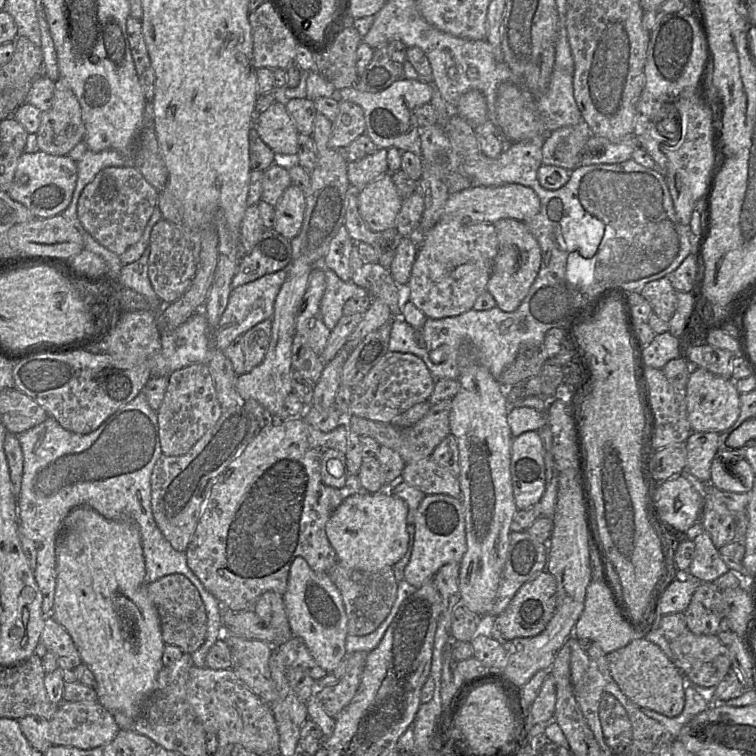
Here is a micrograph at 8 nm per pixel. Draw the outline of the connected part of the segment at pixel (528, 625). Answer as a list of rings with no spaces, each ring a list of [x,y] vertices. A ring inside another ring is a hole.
[[[548,571],[541,572],[537,577],[524,583],[504,611],[495,617],[490,637],[504,645],[515,638],[540,634],[553,617],[556,593],[556,579]]]

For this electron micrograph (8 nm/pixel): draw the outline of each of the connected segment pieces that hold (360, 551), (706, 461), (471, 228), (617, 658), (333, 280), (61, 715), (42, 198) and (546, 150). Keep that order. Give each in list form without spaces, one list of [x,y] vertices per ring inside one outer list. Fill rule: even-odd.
[[[392,492],[358,493],[346,498],[331,514],[325,532],[339,562],[348,568],[378,571],[392,567],[406,553],[407,505]]]
[[[693,432],[685,442],[685,470],[702,482],[710,482],[711,464],[719,451],[719,438],[717,432]]]
[[[439,221],[425,235],[418,246],[406,288],[408,300],[430,319],[457,316],[472,309],[477,297],[486,291],[499,240],[493,223],[462,224],[456,221]]]
[[[638,636],[625,647],[607,654],[607,661],[614,681],[639,708],[646,708],[666,717],[681,714],[685,705],[684,677],[658,645]]]
[[[322,267],[326,288],[320,301],[320,312],[324,324],[331,330],[343,316],[342,308],[345,302],[352,297],[367,296],[367,291],[352,282],[343,281],[335,272]]]
[[[61,701],[50,721],[50,739],[53,746],[61,745],[92,749],[112,741],[119,730],[114,716],[97,702]]]
[[[42,151],[24,152],[18,160],[14,182],[6,192],[13,200],[28,208],[35,217],[53,217],[60,215],[71,203],[77,176],[76,161],[68,155],[56,156]],[[21,175],[28,176],[26,184],[19,184]]]
[[[584,121],[550,132],[542,147],[542,165],[554,165],[572,171],[579,166],[581,150],[591,134]]]

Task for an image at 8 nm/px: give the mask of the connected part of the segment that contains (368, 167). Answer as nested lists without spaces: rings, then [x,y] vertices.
[[[382,148],[362,159],[348,161],[347,164],[347,178],[355,191],[386,173],[389,173],[387,150]]]

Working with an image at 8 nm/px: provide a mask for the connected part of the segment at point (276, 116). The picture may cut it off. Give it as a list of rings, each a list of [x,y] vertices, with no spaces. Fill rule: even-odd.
[[[275,101],[256,115],[254,127],[259,137],[274,153],[294,156],[298,151],[299,132],[286,110],[285,102]]]

